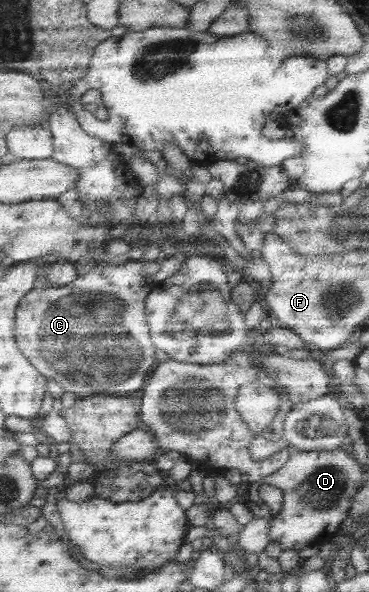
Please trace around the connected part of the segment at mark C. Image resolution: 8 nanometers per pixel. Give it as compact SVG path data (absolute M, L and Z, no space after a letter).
M131 261L124 265L101 263L91 271L85 271L79 275L79 278L61 288L56 288L47 279L49 268L45 269L45 273L40 280L36 282L36 287L21 301L18 311L18 319L16 324L17 339L20 348L24 354L29 357L29 361L49 379L48 392L58 403L65 391L75 393L77 400L87 399L96 395L116 395L127 397L133 392L144 390L149 378L147 374L152 374L151 370L159 366L157 360L157 346L153 341L151 324L148 321L148 296L152 294L155 287L149 286L150 278L145 272L145 262Z

